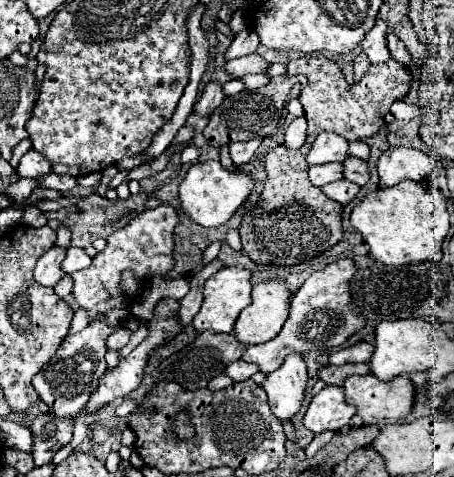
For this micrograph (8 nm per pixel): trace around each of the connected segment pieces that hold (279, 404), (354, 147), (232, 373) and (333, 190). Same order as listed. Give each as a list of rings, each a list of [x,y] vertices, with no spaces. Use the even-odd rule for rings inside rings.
[[[288,354],[284,364],[266,376],[262,388],[268,394],[270,410],[284,422],[290,420],[302,406],[306,390],[306,364],[302,354]]]
[[[352,140],[350,142],[350,154],[352,156],[358,156],[362,160],[368,160],[368,154],[370,154],[370,146],[362,140]]]
[[[236,360],[236,362],[228,364],[224,372],[226,372],[234,382],[242,382],[242,380],[248,380],[254,372],[258,372],[258,368],[252,366],[252,364],[246,364],[244,360]]]
[[[336,180],[336,182],[330,182],[322,188],[322,192],[330,198],[330,200],[336,200],[340,204],[348,204],[358,192],[360,192],[360,186],[354,184],[354,182],[348,182],[348,180]]]

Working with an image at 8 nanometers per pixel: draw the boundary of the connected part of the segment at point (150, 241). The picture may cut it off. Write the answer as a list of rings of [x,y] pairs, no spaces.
[[[160,204],[158,208],[144,210],[140,214],[140,218],[134,218],[126,228],[114,232],[108,238],[106,248],[96,254],[96,258],[92,260],[92,264],[86,270],[72,274],[72,280],[74,280],[72,296],[74,296],[76,304],[88,312],[88,322],[94,322],[98,316],[104,316],[106,324],[112,328],[112,334],[106,338],[108,350],[124,348],[132,336],[128,322],[132,318],[130,308],[134,304],[134,296],[130,296],[122,288],[122,284],[120,284],[122,274],[132,272],[140,284],[148,282],[152,276],[170,274],[174,268],[172,230],[174,230],[176,222],[178,222],[178,216],[172,206]]]

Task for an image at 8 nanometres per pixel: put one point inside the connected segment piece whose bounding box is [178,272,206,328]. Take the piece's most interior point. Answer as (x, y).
(189, 305)

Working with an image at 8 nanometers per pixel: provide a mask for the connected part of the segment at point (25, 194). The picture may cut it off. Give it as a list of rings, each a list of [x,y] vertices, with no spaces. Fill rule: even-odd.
[[[20,178],[16,183],[8,186],[4,193],[10,196],[15,206],[21,206],[24,199],[28,199],[36,188],[38,183],[35,179]]]

